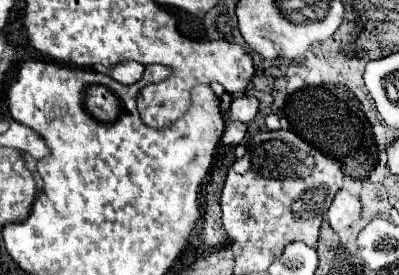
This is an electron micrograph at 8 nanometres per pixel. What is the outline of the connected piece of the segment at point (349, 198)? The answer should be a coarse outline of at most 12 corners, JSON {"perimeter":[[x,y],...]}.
{"perimeter":[[340,189],[328,209],[332,229],[352,227],[360,199]]}

